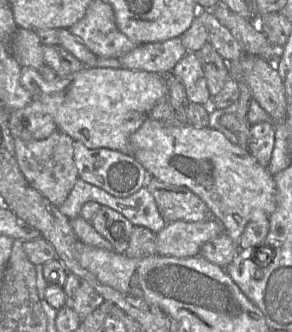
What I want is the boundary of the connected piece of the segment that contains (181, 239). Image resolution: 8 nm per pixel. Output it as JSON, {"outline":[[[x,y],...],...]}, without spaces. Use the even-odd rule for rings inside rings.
{"outline":[[[215,218],[205,222],[174,221],[156,234],[157,254],[165,257],[191,258],[198,256],[206,242],[223,232]]]}

